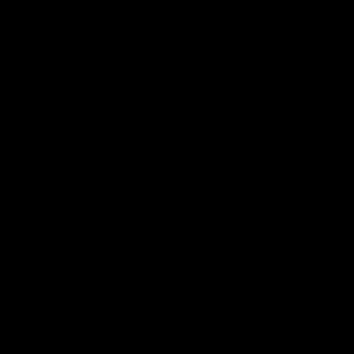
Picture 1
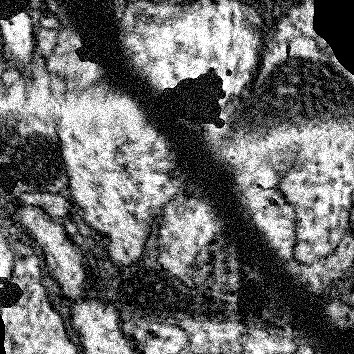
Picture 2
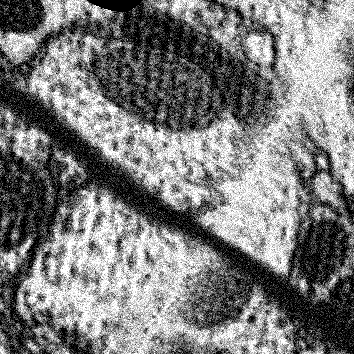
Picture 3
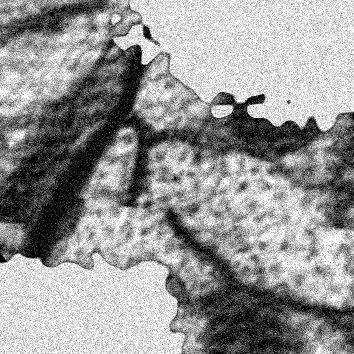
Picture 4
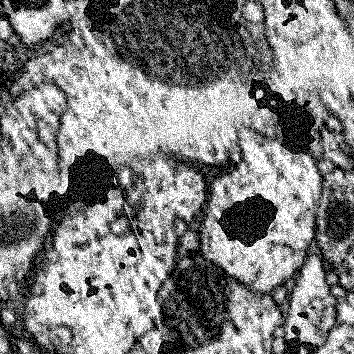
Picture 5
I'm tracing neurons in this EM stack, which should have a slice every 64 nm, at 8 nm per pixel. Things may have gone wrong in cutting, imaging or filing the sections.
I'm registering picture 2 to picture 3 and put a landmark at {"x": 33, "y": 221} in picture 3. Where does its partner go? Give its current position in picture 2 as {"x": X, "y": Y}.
{"x": 266, "y": 100}

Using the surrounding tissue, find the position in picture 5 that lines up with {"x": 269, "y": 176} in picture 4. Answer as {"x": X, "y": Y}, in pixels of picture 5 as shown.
{"x": 149, "y": 316}

